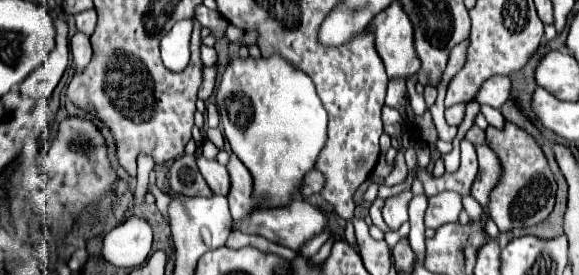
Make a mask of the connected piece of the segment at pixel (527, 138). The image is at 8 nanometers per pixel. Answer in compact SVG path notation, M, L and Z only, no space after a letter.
M505 123L503 129L487 127L485 133L489 147L499 155L503 165L501 183L493 189L491 201L487 205L489 215L497 223L499 231L509 231L513 227L529 227L545 221L555 205L557 183L535 139L513 123Z

